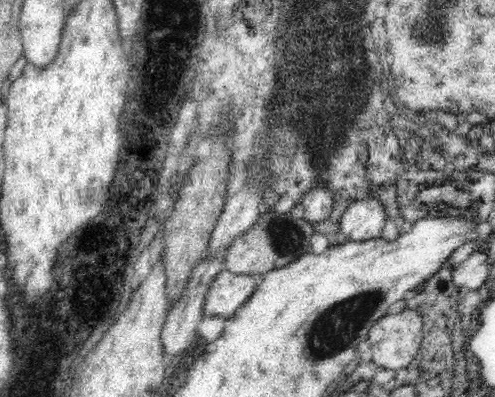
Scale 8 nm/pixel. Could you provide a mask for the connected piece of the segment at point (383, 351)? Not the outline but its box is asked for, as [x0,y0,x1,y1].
[368,307,422,371]

